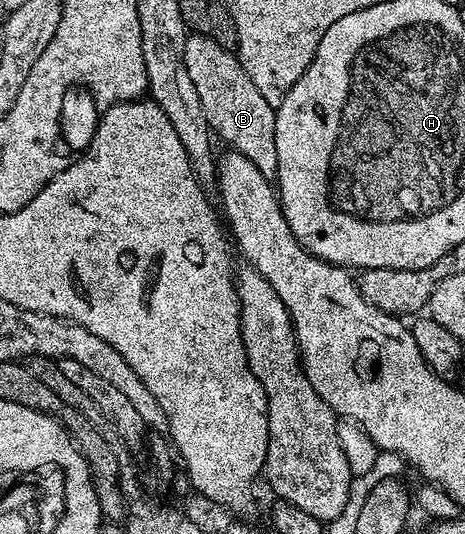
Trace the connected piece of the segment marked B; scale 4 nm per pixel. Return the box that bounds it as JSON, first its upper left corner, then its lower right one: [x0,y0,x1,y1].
[183,34,277,181]

